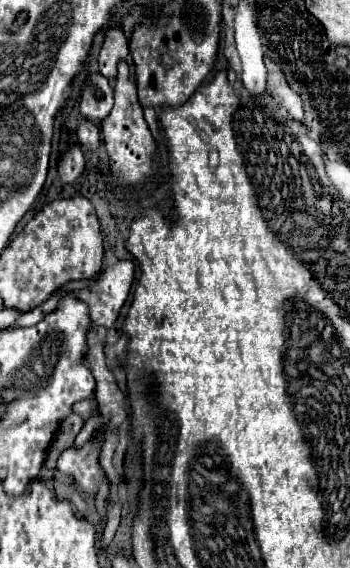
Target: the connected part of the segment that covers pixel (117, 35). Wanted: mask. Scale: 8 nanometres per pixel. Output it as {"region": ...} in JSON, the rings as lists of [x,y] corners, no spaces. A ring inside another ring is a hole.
{"region":[[[108,28],[106,36],[104,36],[104,44],[98,56],[100,62],[100,72],[112,80],[116,74],[116,64],[120,60],[124,60],[124,56],[128,56],[128,40],[124,36],[124,32],[120,28]]]}

